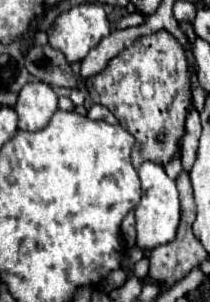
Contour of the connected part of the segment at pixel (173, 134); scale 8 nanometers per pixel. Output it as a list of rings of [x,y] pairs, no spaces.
[[[156,31],[138,37],[102,73],[86,79],[92,101],[108,107],[120,125],[134,135],[132,165],[136,169],[144,161],[166,165],[178,157],[186,133],[186,117],[194,109],[190,75],[184,45],[168,31]]]

